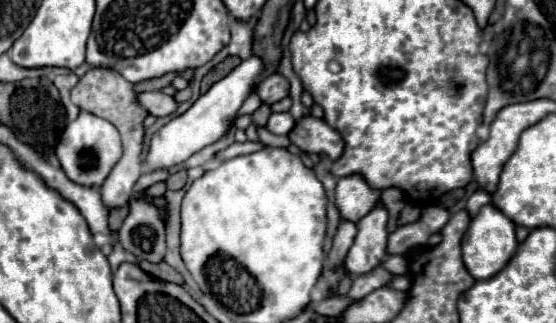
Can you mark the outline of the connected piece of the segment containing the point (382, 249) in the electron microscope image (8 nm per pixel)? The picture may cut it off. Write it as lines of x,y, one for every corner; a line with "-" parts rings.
376,206
368,216
358,222
358,234
346,256
346,270
352,276
362,276
374,270
384,258
388,248
388,210

